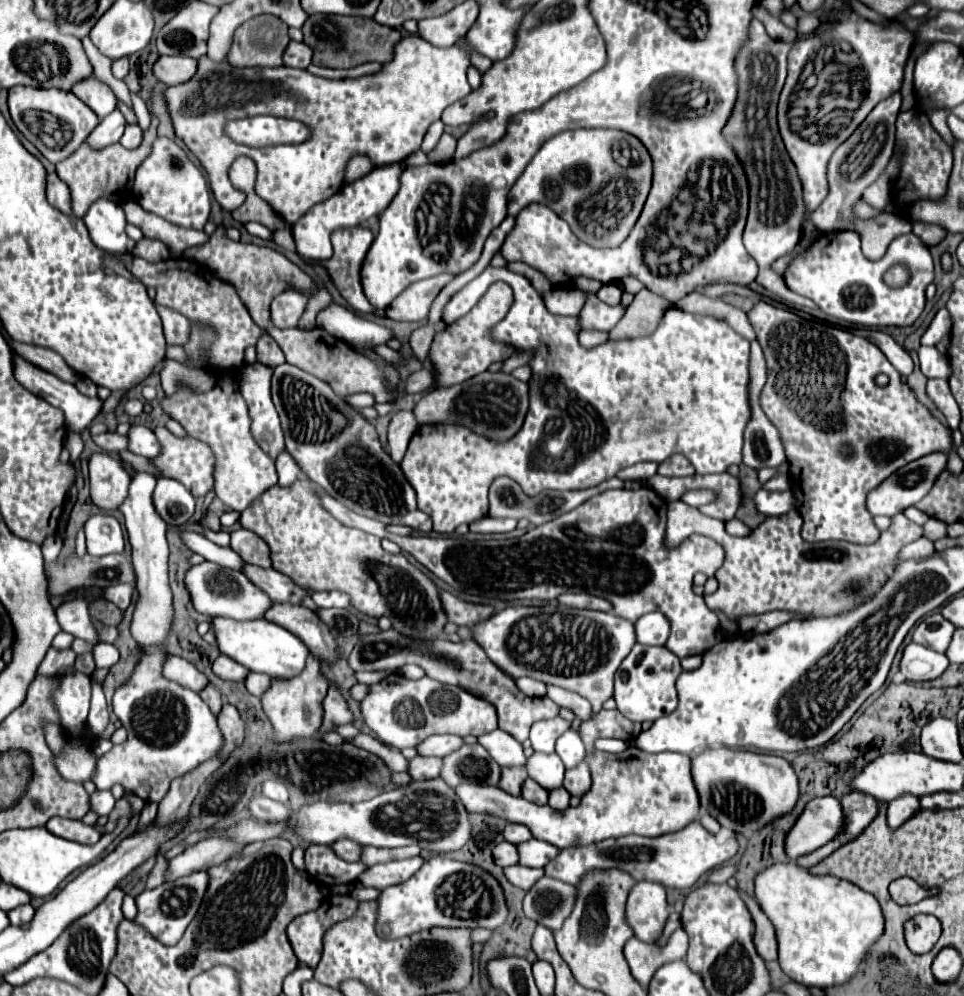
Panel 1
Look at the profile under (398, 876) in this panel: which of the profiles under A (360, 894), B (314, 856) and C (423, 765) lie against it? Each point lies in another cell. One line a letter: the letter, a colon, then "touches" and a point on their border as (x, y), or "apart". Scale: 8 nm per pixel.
A: touches (368, 886)
B: touches (360, 875)
C: apart

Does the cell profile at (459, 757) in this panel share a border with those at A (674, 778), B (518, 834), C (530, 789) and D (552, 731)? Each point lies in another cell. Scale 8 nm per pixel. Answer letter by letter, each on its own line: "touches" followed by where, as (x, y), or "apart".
A: touches (475, 783)
B: apart
C: apart
D: apart

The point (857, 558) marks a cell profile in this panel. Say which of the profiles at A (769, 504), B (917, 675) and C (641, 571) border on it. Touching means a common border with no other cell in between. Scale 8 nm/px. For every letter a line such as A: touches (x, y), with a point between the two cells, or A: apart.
A: touches (782, 514)
B: apart
C: touches (717, 542)

